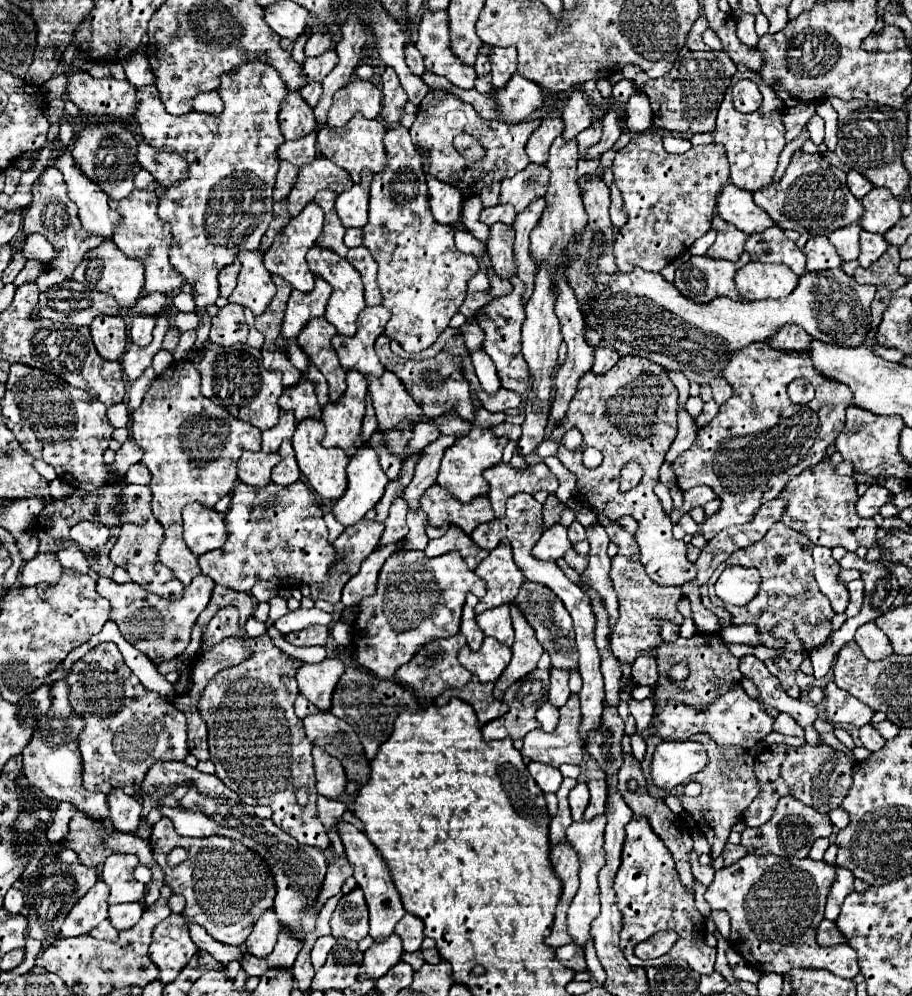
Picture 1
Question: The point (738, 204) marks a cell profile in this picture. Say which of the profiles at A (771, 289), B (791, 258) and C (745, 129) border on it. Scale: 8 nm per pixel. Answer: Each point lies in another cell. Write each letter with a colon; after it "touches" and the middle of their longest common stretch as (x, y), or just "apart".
A: apart
B: touches (761, 230)
C: touches (741, 187)

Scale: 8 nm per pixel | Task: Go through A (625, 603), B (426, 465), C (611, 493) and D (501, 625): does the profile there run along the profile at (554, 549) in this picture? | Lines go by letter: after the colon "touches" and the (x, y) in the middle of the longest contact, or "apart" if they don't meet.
A: apart
B: apart
C: apart
D: apart

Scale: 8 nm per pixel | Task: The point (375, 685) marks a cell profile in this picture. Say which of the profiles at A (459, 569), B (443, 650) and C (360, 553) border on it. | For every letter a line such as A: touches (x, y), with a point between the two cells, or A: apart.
A: touches (376, 674)
B: touches (409, 688)
C: apart

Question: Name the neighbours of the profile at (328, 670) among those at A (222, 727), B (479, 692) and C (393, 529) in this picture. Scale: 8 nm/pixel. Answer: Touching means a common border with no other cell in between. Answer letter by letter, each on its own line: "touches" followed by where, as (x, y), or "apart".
A: touches (296, 678)
B: apart
C: apart

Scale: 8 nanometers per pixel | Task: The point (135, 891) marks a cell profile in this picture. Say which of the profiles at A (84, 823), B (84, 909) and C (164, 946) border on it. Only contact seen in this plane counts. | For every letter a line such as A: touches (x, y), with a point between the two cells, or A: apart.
A: touches (121, 852)
B: touches (108, 887)
C: apart

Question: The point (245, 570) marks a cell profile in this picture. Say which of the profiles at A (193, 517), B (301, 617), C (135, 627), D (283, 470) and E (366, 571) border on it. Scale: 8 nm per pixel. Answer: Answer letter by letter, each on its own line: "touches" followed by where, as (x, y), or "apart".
A: touches (225, 539)
B: apart
C: touches (208, 577)
D: touches (285, 485)
E: apart

